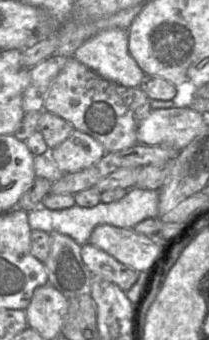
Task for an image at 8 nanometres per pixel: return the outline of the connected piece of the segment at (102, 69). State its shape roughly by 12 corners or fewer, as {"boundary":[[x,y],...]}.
{"boundary":[[126,29],[99,32],[73,57],[102,78],[139,87],[145,75]]}

